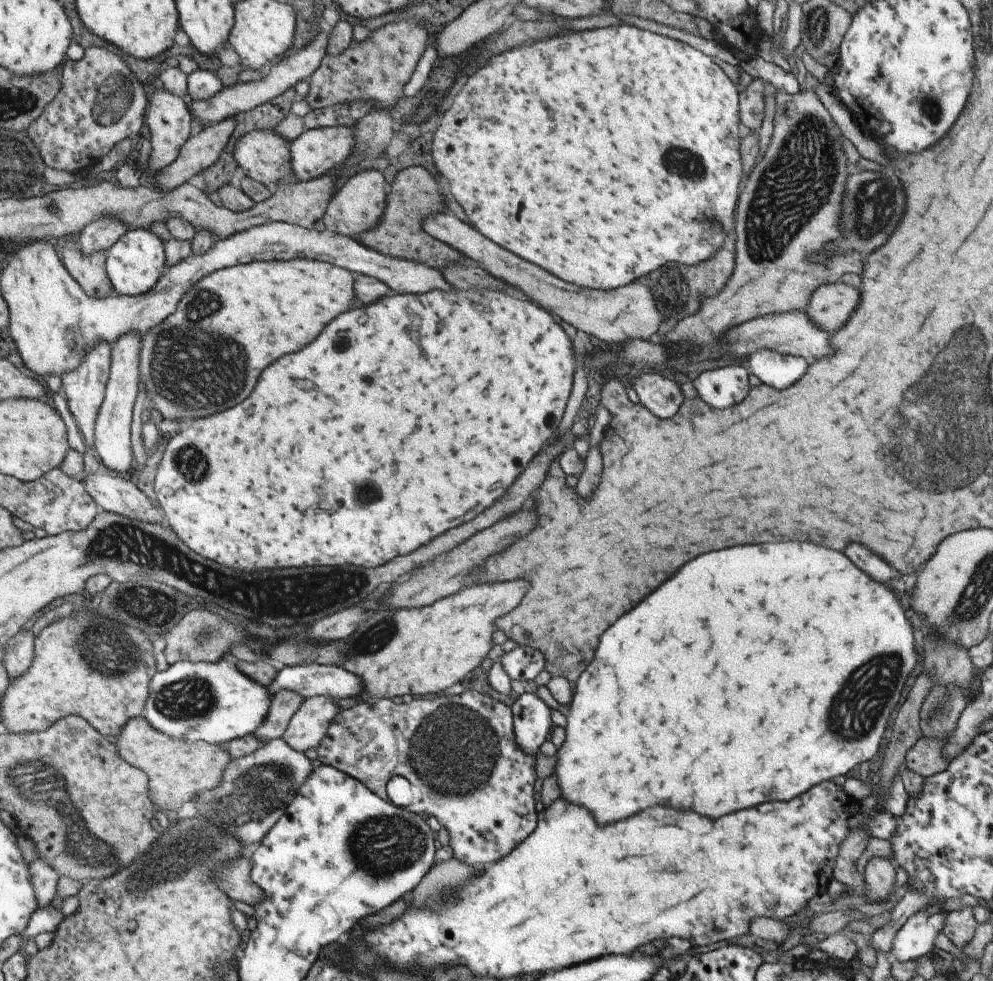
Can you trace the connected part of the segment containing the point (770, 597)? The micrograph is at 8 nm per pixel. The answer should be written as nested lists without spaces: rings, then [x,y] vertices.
[[[772,542],[708,552],[684,564],[670,580],[600,636],[591,662],[578,678],[576,692],[567,706],[566,740],[555,752],[554,775],[562,800],[588,808],[598,824],[610,824],[636,814],[636,810],[666,804],[666,800],[672,808],[690,808],[704,816],[720,818],[768,800],[792,800],[818,782],[848,774],[880,750],[892,708],[898,706],[906,680],[918,660],[914,628],[894,590],[870,578],[842,552],[812,542]]]

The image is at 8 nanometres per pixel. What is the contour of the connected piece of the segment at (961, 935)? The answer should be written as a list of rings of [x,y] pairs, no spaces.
[[[968,907],[964,910],[950,911],[946,916],[942,931],[958,950],[962,950],[968,942],[972,942],[976,927],[977,923],[972,913],[972,907]]]

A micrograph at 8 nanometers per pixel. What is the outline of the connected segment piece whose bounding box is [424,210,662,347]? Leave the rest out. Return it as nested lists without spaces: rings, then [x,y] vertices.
[[[449,210],[438,212],[430,218],[424,218],[424,230],[430,236],[462,252],[468,261],[480,265],[492,276],[524,292],[526,299],[530,299],[540,308],[554,312],[556,316],[560,316],[564,322],[574,326],[577,330],[582,330],[590,336],[596,336],[599,342],[618,344],[620,347],[634,338],[648,340],[652,334],[656,334],[662,322],[662,314],[654,304],[650,288],[643,286],[640,281],[631,282],[614,290],[579,287],[577,284],[566,282],[550,274],[537,264],[520,258],[506,248],[498,246],[496,242],[480,234],[474,227],[460,220]]]

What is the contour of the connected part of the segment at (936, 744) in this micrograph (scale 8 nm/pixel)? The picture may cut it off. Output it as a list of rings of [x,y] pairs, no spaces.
[[[922,737],[918,739],[916,744],[908,750],[904,766],[923,777],[929,777],[948,770],[948,764],[952,760],[946,760],[942,756],[945,743],[938,740],[938,738]]]

